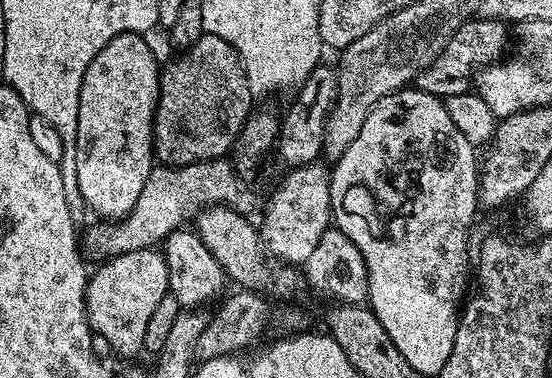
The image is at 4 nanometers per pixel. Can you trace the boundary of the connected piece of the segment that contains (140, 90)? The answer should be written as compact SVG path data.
M120 34L112 38L108 44L99 52L99 56L95 56L95 60L91 60L91 64L87 64L87 72L83 76L83 88L79 88L79 128L77 129L77 147L75 148L75 190L81 193L81 198L98 214L96 216L101 220L118 220L127 217L135 202L140 199L140 192L143 186L147 184L149 174L155 165L153 157L153 117L155 116L155 108L157 107L157 97L159 96L159 84L161 83L161 70L159 62L157 66L157 58L153 55L151 47L145 43L146 39L140 34Z

